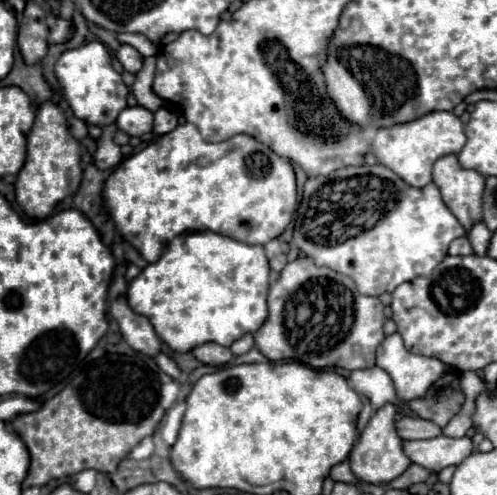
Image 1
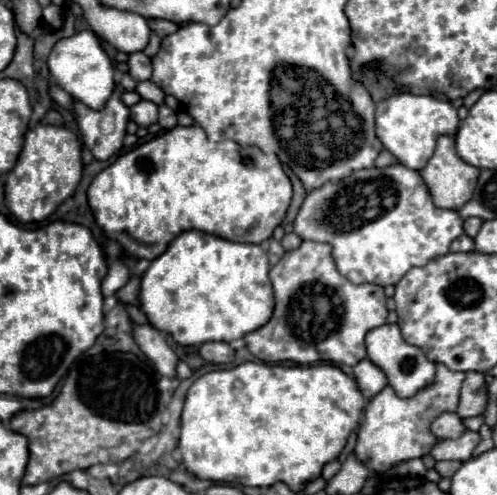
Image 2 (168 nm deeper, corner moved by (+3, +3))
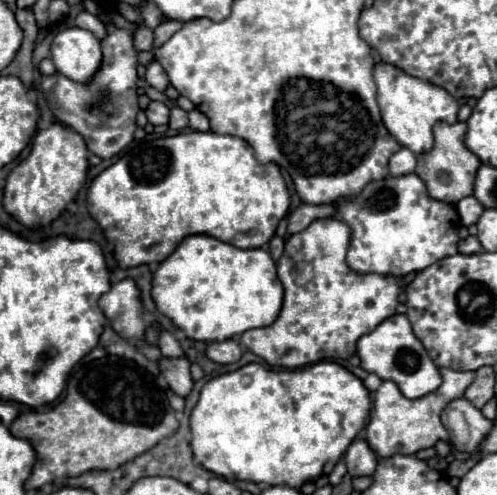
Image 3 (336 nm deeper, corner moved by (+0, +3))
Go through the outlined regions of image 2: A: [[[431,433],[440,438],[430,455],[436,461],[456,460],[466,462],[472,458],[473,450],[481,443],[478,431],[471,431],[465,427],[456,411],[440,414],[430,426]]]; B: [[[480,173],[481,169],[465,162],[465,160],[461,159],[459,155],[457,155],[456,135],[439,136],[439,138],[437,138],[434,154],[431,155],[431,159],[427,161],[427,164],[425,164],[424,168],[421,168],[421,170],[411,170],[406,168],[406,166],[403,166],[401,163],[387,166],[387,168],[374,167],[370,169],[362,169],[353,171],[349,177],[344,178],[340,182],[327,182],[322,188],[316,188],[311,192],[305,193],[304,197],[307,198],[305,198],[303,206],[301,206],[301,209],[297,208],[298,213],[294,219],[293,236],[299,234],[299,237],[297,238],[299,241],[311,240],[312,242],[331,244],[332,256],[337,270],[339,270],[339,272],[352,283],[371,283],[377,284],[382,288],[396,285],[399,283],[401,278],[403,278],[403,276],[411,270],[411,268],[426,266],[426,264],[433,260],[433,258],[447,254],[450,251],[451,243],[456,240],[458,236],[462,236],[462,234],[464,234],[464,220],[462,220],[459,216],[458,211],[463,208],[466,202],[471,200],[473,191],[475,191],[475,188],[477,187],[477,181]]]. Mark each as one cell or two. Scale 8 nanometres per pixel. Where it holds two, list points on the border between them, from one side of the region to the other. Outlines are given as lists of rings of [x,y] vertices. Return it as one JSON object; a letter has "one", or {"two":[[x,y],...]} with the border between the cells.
{"A":{"two":[[468,429],[458,437],[440,439]]},"B":{"two":[[418,171],[431,200],[439,207],[457,211]]}}

